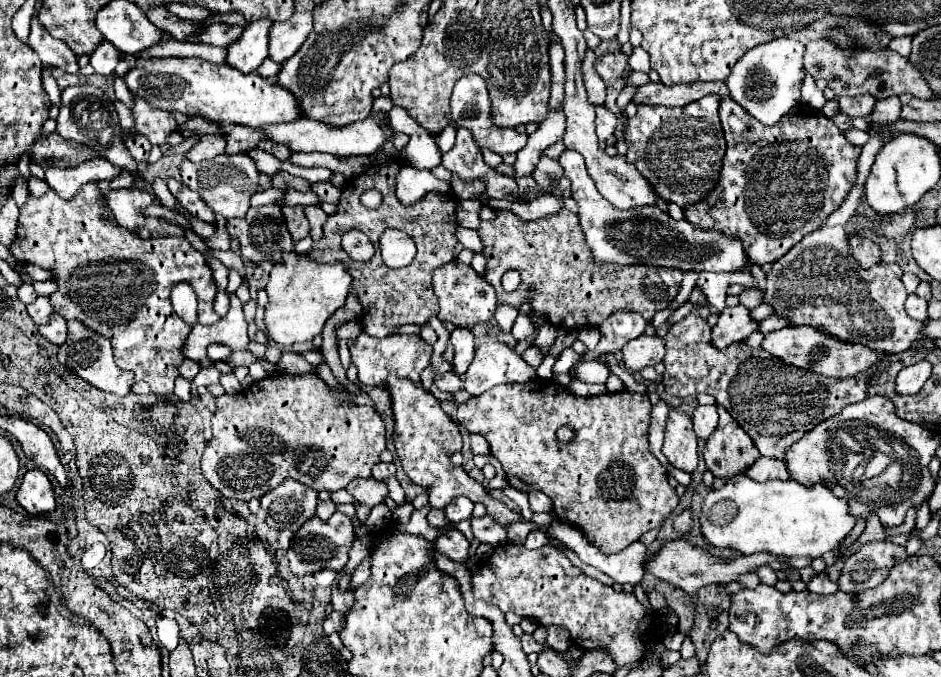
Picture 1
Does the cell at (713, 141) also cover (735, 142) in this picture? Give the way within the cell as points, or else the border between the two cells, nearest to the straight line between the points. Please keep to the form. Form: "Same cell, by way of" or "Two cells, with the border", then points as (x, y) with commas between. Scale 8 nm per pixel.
Two cells, with the border (708, 196), (710, 191), (713, 191), (713, 188), (717, 186), (717, 180), (721, 176), (722, 159), (726, 152), (726, 140), (719, 118), (721, 98)

